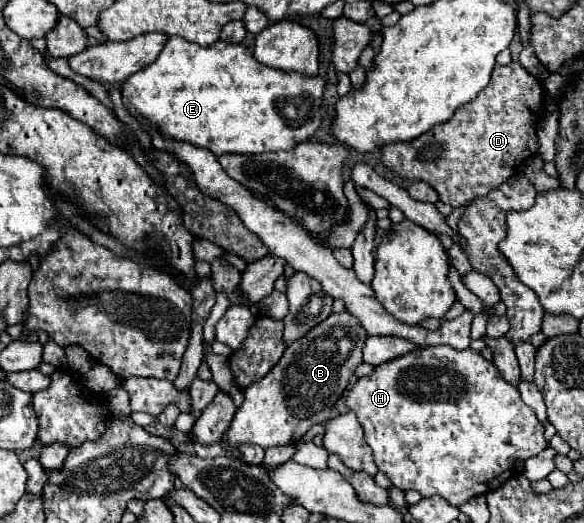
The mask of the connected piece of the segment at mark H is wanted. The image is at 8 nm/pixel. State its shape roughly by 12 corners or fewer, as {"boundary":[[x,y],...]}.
{"boundary":[[470,348],[348,392],[378,470],[460,506],[548,442]]}

